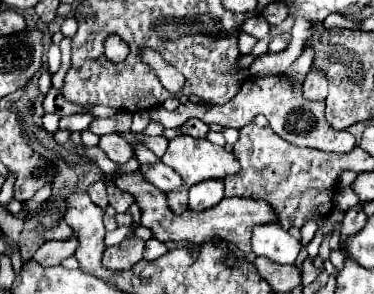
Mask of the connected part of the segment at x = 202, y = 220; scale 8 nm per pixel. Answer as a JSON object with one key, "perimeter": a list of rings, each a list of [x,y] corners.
{"perimeter":[[[140,172],[120,174],[116,178],[116,186],[134,196],[134,200],[138,202],[138,206],[142,210],[140,224],[150,228],[154,232],[154,238],[158,238],[160,242],[188,240],[192,244],[204,244],[214,238],[220,238],[220,240],[226,240],[226,242],[238,246],[244,252],[250,252],[252,228],[262,222],[274,222],[272,208],[266,202],[250,200],[250,198],[222,198],[214,208],[208,208],[206,212],[194,212],[194,210],[186,208],[182,214],[176,214],[170,210],[166,194],[160,192],[158,188],[154,188],[154,184],[150,184]]]}

